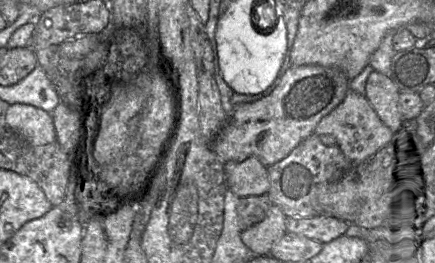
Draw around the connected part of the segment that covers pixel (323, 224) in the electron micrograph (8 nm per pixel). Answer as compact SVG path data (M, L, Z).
M331 216L286 217L287 232L304 235L321 243L328 243L345 235L348 226L348 222Z

